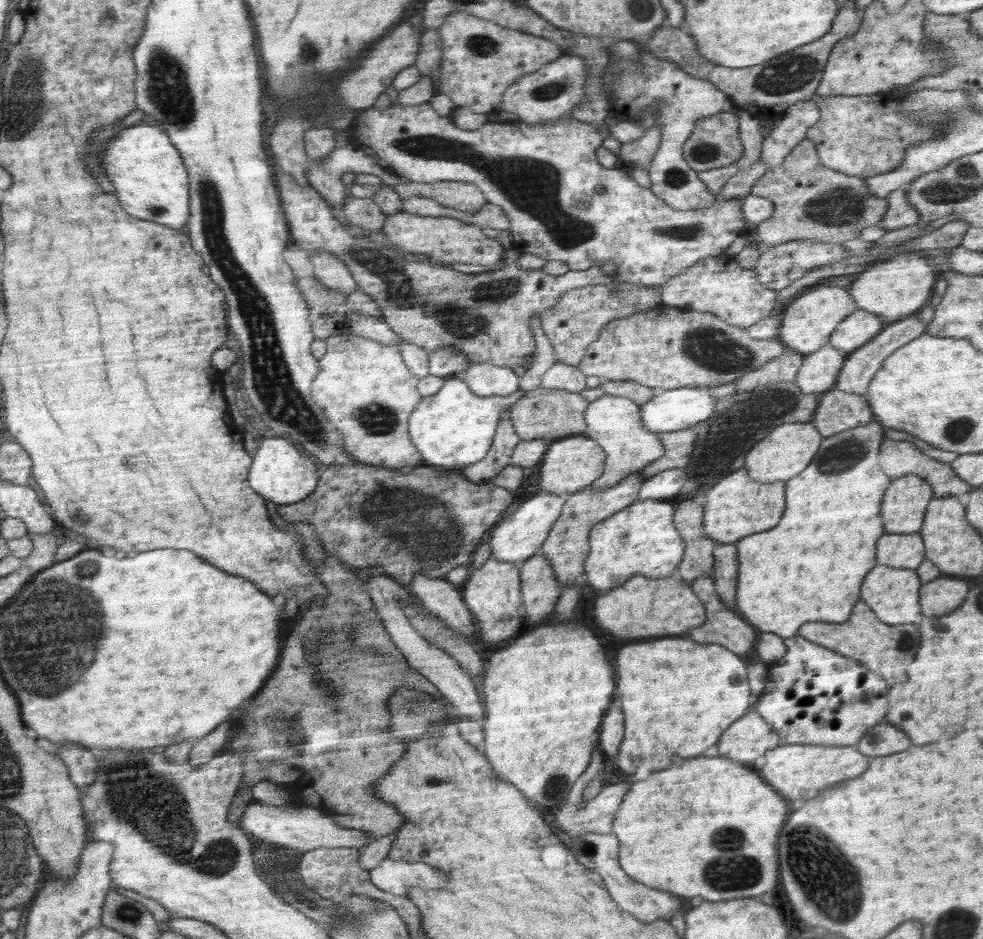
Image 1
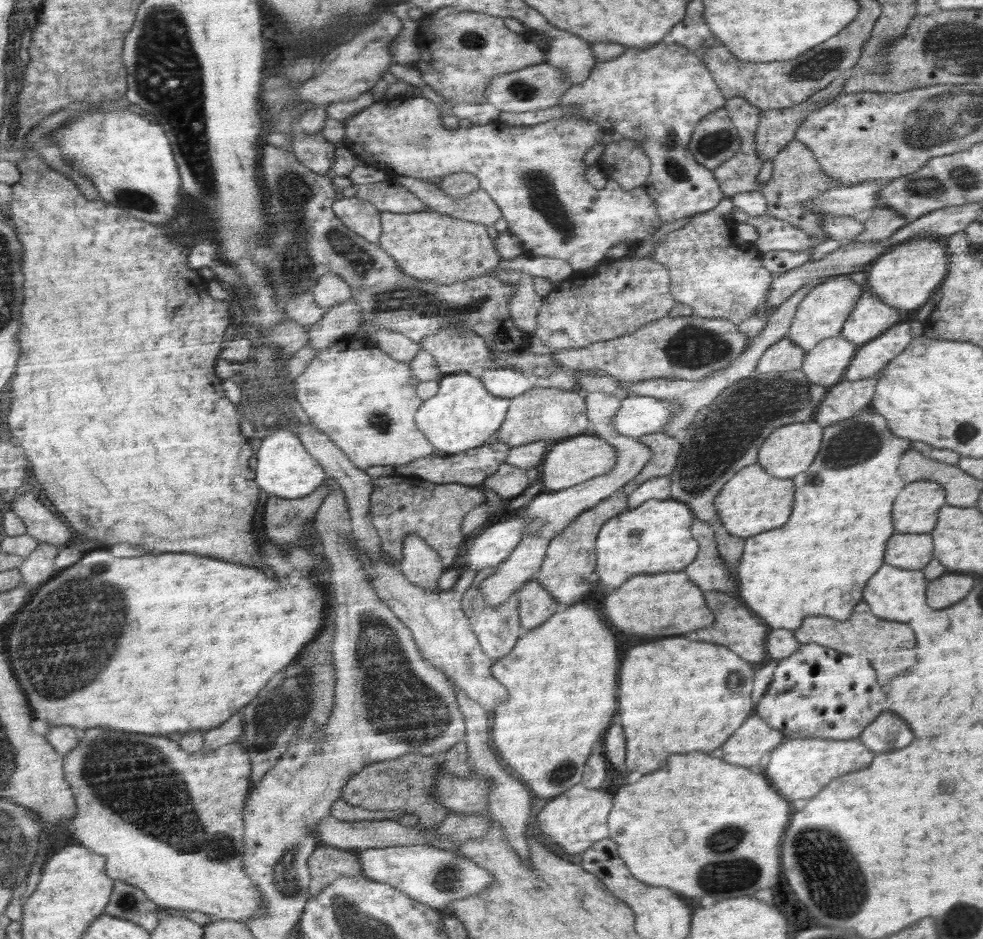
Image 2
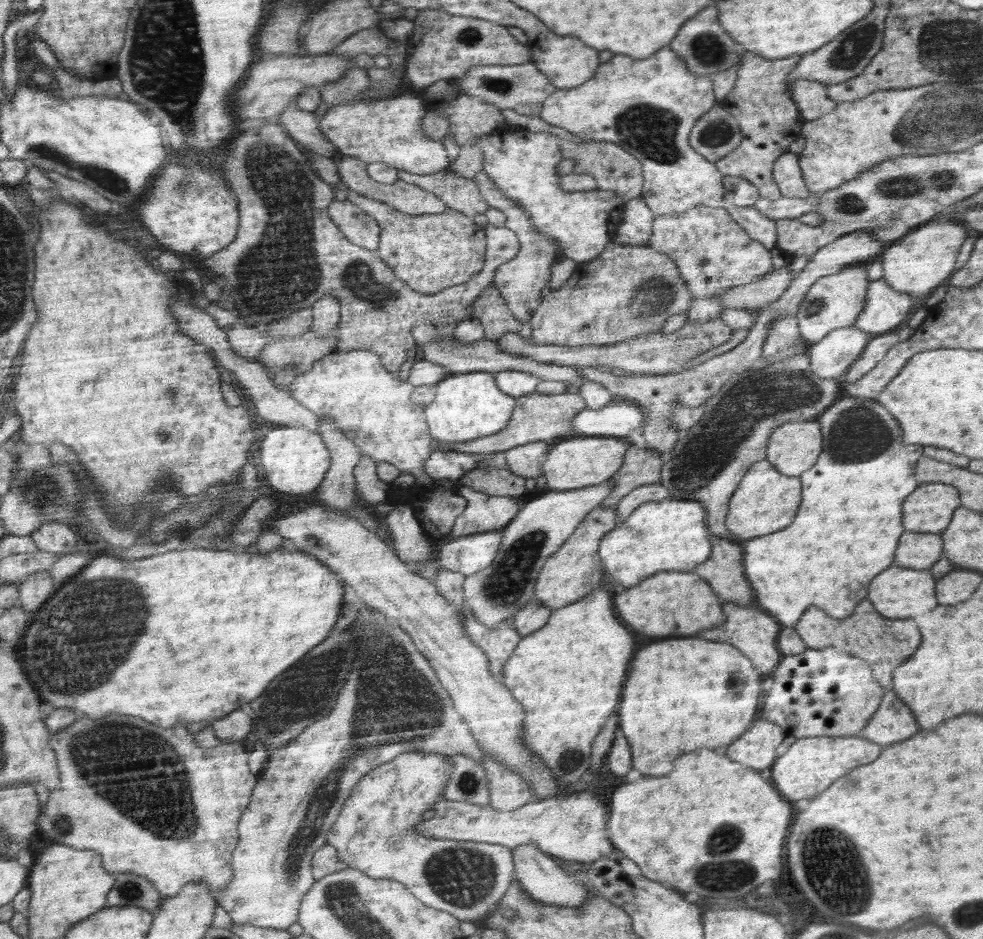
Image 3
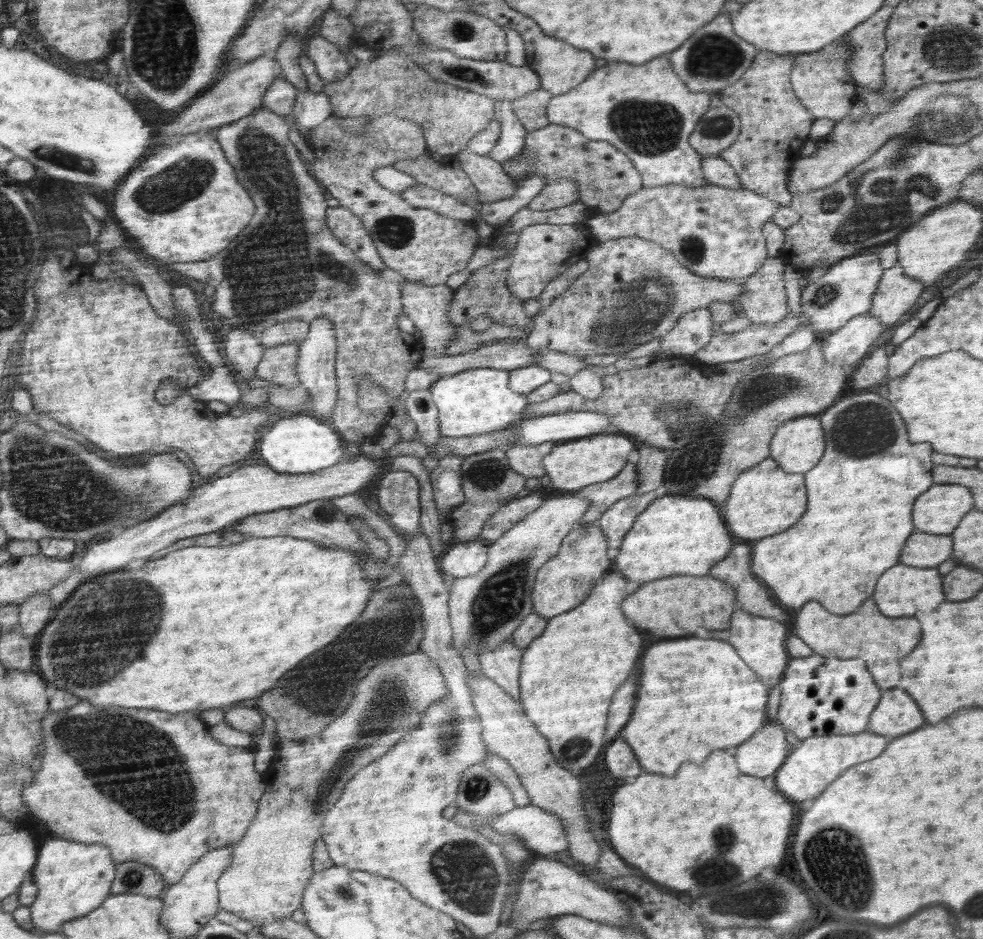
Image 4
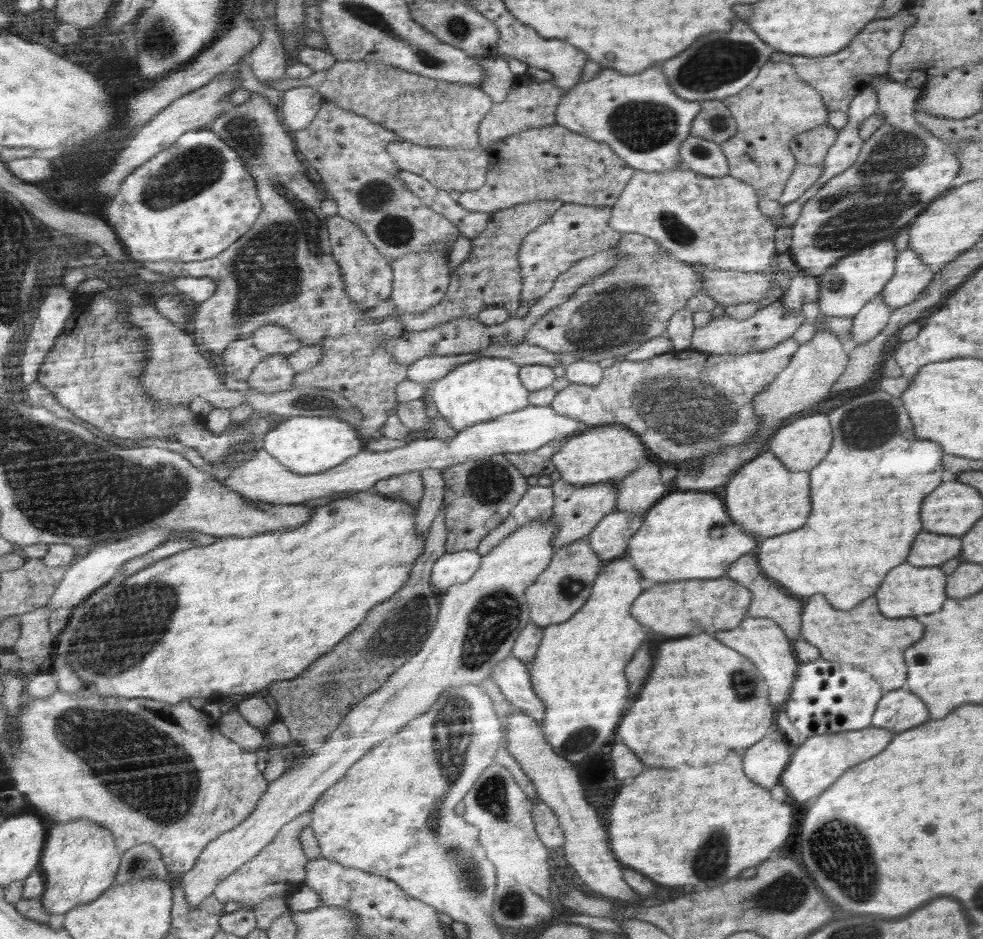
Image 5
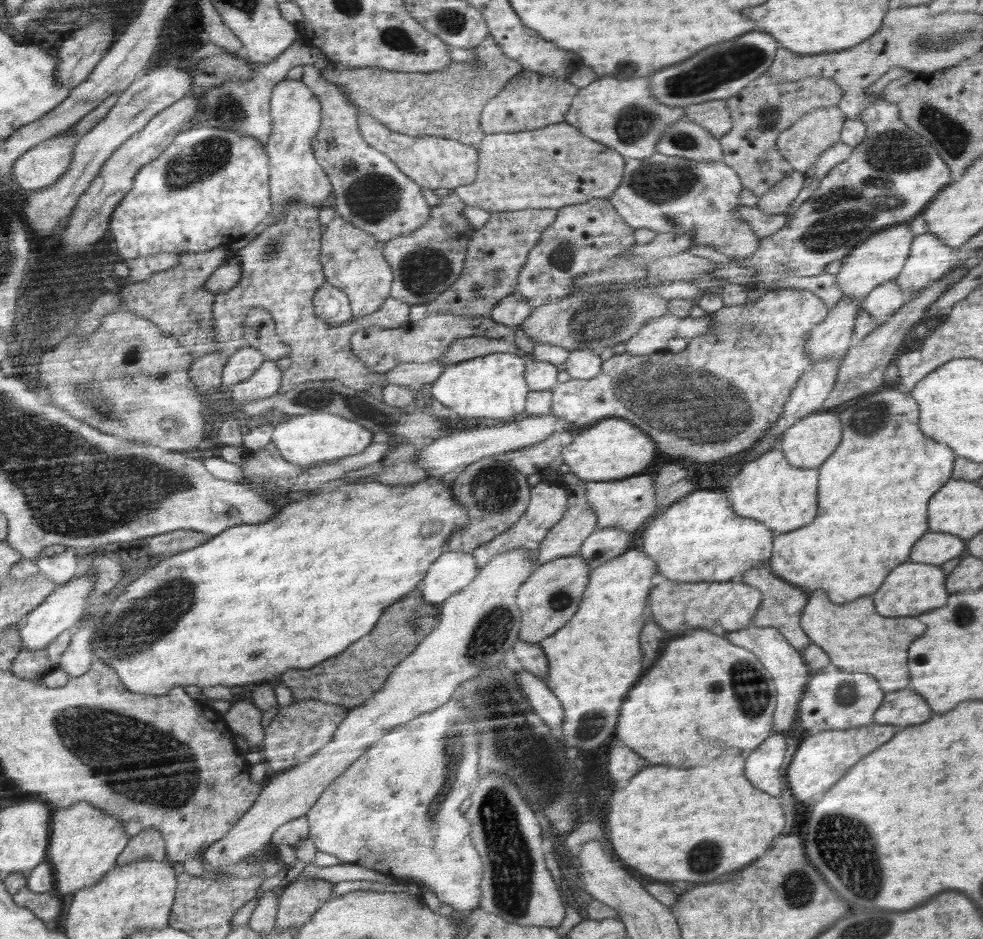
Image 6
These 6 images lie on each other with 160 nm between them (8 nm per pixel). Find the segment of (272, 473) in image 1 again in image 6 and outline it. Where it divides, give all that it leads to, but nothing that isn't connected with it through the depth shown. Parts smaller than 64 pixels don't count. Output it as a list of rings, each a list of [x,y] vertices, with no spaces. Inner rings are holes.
[[[323,412],[298,415],[287,422],[276,424],[272,432],[271,442],[287,458],[288,462],[308,467],[317,463],[328,463],[344,459],[351,455],[361,454],[372,442],[372,432],[356,421],[340,415]]]

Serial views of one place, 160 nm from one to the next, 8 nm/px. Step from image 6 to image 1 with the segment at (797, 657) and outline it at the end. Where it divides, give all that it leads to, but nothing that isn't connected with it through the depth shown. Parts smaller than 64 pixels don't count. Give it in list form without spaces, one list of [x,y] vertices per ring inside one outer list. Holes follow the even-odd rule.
[[[703,576],[698,579],[689,581],[692,584],[692,589],[697,593],[697,596],[702,603],[708,608],[708,624],[696,628],[696,632],[690,632],[688,636],[692,636],[692,640],[700,642],[700,644],[719,644],[724,648],[731,649],[737,655],[747,653],[752,650],[754,642],[757,641],[759,631],[750,625],[740,615],[737,615],[733,610],[728,610],[726,603],[719,596],[713,577]]]

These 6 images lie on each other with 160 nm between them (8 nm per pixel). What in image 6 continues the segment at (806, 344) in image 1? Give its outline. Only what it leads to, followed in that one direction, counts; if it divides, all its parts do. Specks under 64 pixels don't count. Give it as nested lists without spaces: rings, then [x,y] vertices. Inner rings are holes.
[[[910,223],[892,225],[864,242],[856,245],[844,258],[836,280],[843,296],[855,298],[862,303],[872,289],[884,284],[887,280],[896,278],[903,269],[904,263],[910,254],[910,247],[915,237],[910,232]]]

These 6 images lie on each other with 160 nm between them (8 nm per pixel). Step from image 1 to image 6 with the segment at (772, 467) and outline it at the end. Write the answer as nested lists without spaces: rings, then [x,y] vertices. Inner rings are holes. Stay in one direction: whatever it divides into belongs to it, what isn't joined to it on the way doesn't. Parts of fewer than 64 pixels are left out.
[[[818,411],[798,420],[784,431],[778,448],[784,453],[788,464],[796,468],[818,468],[832,456],[843,437],[840,416],[832,411]]]

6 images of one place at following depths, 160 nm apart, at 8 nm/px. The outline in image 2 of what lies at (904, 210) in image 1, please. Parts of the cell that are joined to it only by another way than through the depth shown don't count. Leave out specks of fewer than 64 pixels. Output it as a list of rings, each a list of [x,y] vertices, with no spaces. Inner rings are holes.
[[[876,207],[864,223],[864,230],[851,242],[880,242],[889,239],[889,236],[907,222],[901,214],[897,214],[890,207]]]

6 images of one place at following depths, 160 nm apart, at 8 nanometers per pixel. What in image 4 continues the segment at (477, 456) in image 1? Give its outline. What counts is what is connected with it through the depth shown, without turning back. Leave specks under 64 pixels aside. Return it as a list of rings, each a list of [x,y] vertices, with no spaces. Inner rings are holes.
[[[473,368],[438,379],[429,388],[438,408],[438,433],[442,437],[484,435],[520,420],[530,402],[528,396],[512,392],[510,376],[510,371],[504,369]]]

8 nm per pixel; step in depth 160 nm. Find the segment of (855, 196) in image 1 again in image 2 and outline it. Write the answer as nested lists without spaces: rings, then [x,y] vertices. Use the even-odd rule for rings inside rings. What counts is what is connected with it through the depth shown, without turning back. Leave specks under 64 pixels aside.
[[[794,138],[773,158],[772,176],[766,182],[764,191],[761,192],[767,200],[765,214],[783,220],[787,224],[807,232],[813,238],[830,238],[823,231],[821,224],[827,215],[832,214],[809,211],[803,204],[835,187],[836,181],[821,171],[821,165],[817,163],[813,152]]]

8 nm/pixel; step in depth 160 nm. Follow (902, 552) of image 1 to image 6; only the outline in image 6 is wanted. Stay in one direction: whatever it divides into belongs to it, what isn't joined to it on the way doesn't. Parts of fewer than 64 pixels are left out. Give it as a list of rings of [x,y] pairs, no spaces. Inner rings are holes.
[[[928,532],[912,548],[910,560],[924,564],[944,564],[962,554],[965,540],[959,536],[948,536],[948,533]]]

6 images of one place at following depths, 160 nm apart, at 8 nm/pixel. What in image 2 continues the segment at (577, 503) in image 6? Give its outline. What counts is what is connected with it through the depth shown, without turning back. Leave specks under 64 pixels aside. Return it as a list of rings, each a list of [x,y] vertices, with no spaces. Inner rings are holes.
[[[651,433],[640,436],[638,440],[651,448],[652,457],[640,474],[631,480],[630,485],[623,487],[623,491],[628,495],[647,480],[670,475],[675,470],[680,455],[681,441],[668,434]]]

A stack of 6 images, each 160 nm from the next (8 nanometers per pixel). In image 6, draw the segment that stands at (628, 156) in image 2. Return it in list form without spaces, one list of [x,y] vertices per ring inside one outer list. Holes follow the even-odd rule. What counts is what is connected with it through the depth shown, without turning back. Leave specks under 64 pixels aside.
[[[566,122],[529,131],[486,134],[479,144],[478,153],[478,178],[466,186],[453,189],[453,192],[466,206],[483,208],[490,213],[525,208],[560,209],[587,203],[592,199],[609,199],[623,182],[623,171],[626,170],[626,158],[616,152],[616,149],[590,140]]]

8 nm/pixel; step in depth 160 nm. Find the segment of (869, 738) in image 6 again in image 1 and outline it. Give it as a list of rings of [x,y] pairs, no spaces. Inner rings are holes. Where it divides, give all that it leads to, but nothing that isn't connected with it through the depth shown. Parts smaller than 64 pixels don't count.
[[[783,744],[764,755],[766,763],[759,768],[768,784],[790,800],[810,800],[832,784],[860,776],[874,759],[858,752],[857,745],[824,746],[820,744]]]

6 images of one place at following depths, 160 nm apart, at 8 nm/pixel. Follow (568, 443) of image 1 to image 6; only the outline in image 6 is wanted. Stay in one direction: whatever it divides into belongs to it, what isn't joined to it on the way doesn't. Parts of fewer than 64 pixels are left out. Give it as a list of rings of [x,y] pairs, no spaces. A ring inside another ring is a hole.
[[[612,418],[596,424],[579,433],[575,439],[562,449],[563,464],[570,467],[570,472],[580,480],[617,481],[648,468],[656,456],[656,443],[652,436],[638,426]]]

